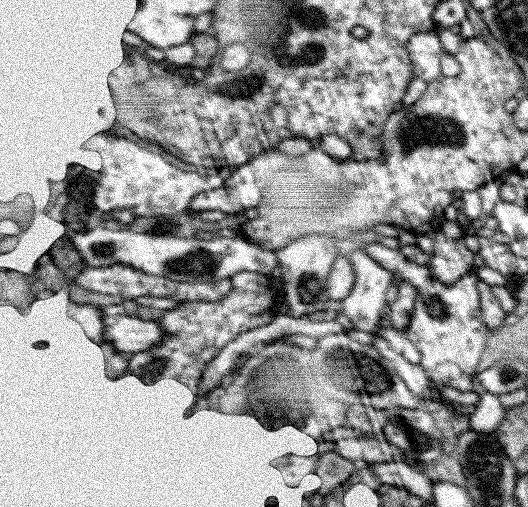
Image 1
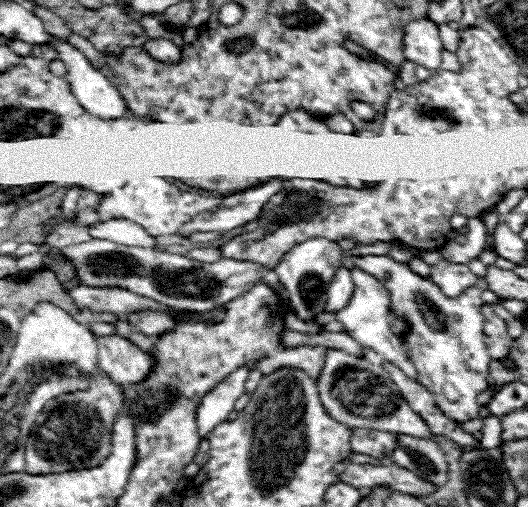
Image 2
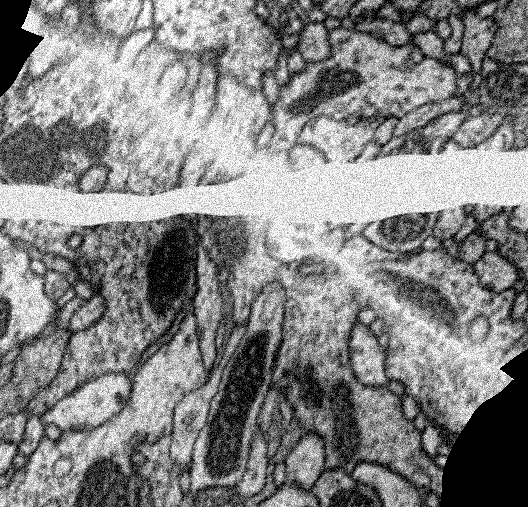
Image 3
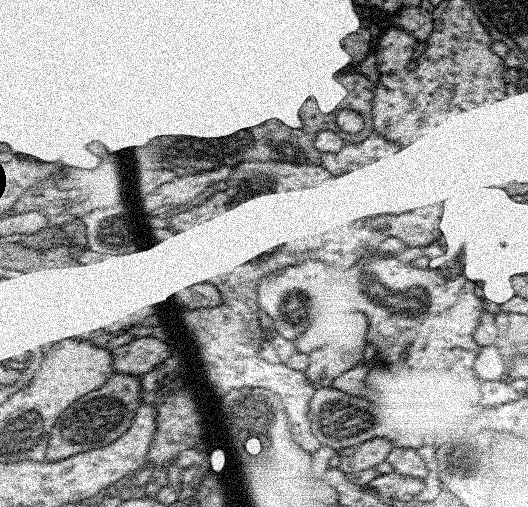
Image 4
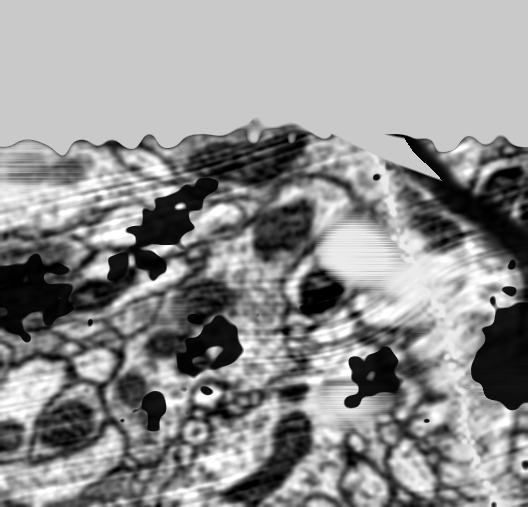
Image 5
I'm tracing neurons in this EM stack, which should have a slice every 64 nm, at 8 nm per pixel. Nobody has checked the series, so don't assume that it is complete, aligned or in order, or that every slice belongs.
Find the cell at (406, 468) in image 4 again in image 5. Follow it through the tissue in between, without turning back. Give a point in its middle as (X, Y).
(451, 450)

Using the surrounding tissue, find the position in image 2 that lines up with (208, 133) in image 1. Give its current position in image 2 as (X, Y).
(205, 99)

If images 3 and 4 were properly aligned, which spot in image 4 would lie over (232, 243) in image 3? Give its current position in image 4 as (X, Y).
(253, 191)

